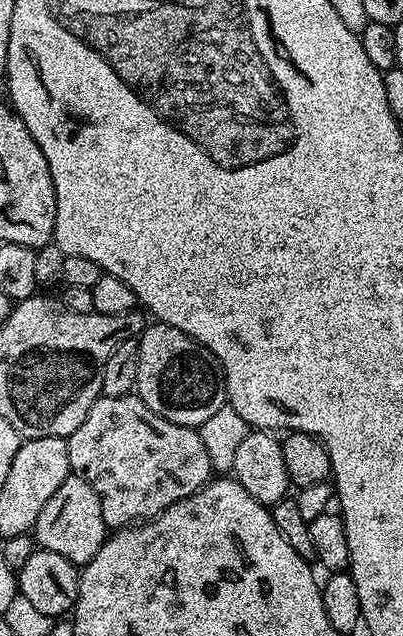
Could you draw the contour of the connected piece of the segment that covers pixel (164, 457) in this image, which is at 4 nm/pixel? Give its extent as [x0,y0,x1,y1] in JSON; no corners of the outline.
[66,395,213,531]

